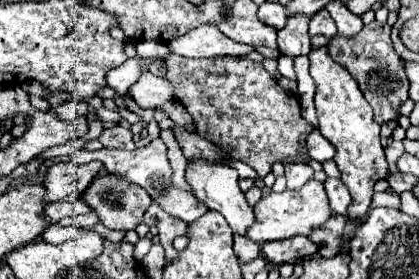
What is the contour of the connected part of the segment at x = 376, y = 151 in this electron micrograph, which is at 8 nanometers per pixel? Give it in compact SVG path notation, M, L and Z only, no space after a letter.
M314 48L308 54L308 58L310 58L310 76L318 84L318 92L314 98L316 114L320 120L318 130L336 148L334 162L340 170L340 180L346 184L346 188L352 194L352 204L348 206L346 212L350 222L346 224L346 232L344 232L344 238L350 240L354 234L354 222L366 220L368 216L374 184L386 178L388 174L388 162L384 156L384 148L380 144L380 124L374 122L370 104L364 100L354 78L344 68L334 64L334 60L330 60L326 48Z

